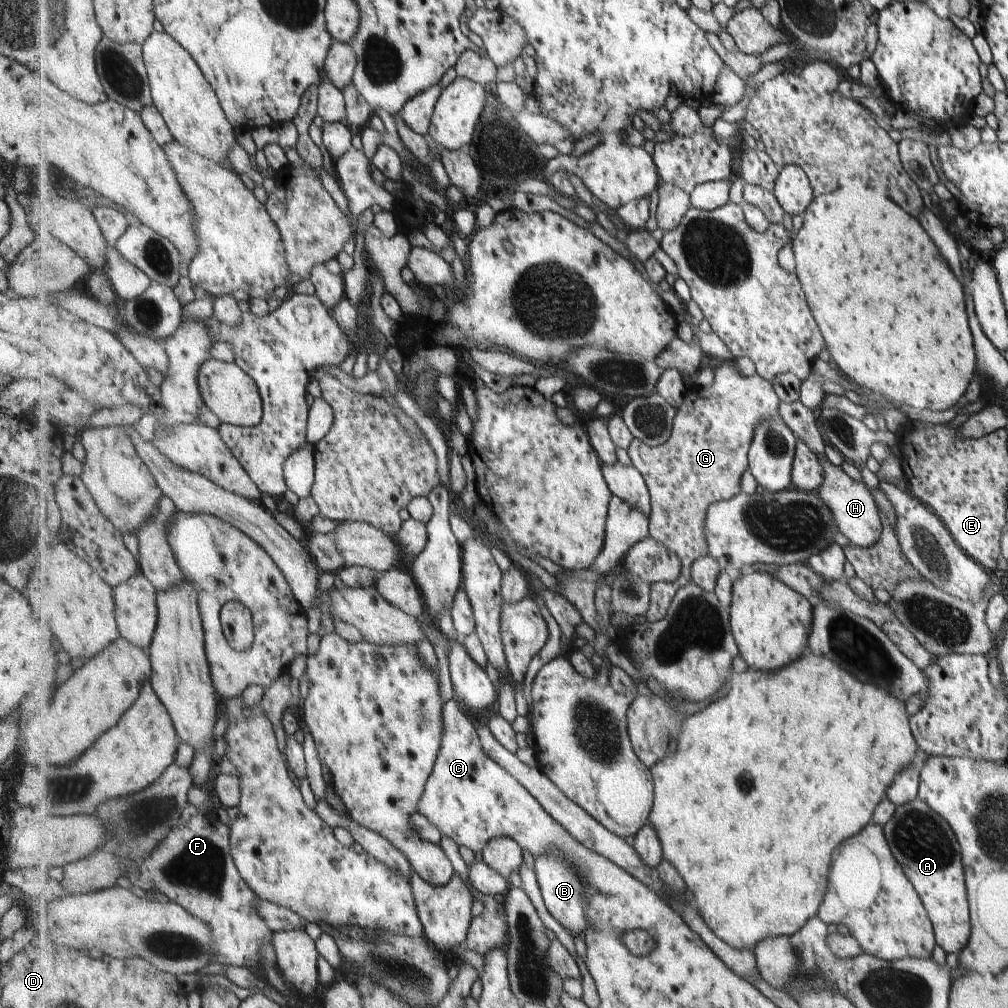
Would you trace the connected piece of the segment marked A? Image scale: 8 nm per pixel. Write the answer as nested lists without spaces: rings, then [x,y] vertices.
[[[915,798],[895,807],[884,826],[892,856],[899,862],[905,878],[920,896],[920,902],[936,932],[936,944],[945,953],[959,953],[971,935],[968,920],[967,890],[964,886],[962,863],[956,836],[943,817]]]

